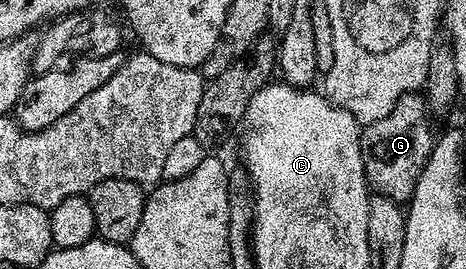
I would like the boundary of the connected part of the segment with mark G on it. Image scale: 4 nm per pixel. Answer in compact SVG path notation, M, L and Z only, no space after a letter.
M422 93L406 94L397 100L393 112L376 122L366 123L362 127L359 135L359 144L361 146L361 156L363 157L363 167L367 177L367 185L376 194L383 194L389 200L400 204L410 203L417 180L421 176L423 166L431 155L433 145L433 133L431 134L431 122L429 119L427 101Z

